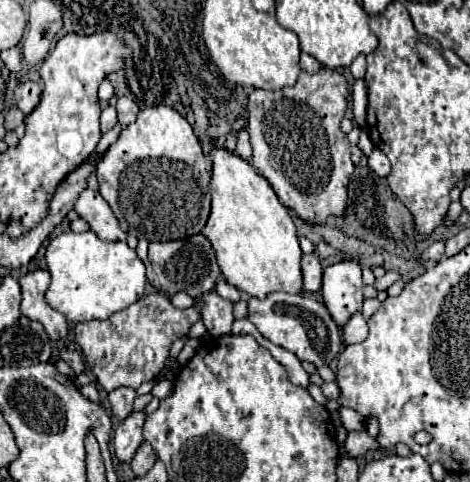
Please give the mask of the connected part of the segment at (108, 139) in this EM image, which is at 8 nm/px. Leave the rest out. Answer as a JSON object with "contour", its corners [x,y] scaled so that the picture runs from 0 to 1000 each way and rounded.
{"contour":[[[240,263],[236,272],[228,272],[228,276],[215,284],[215,293],[211,293],[211,301],[206,301],[206,313],[202,313],[202,317],[198,317],[189,330],[198,334],[198,330],[202,330],[202,322],[219,317],[219,313],[223,313],[232,301],[240,301],[240,297],[245,297],[245,288],[253,284],[253,276],[257,276],[257,263]]]}

